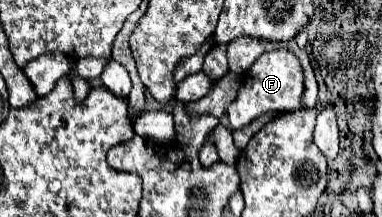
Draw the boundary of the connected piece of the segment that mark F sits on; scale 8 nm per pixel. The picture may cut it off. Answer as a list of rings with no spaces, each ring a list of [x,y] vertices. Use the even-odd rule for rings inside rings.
[[[278,49],[264,53],[242,77],[238,97],[228,105],[228,119],[232,129],[248,125],[252,119],[270,111],[298,111],[302,109],[304,95],[304,73],[298,57],[290,49]]]

